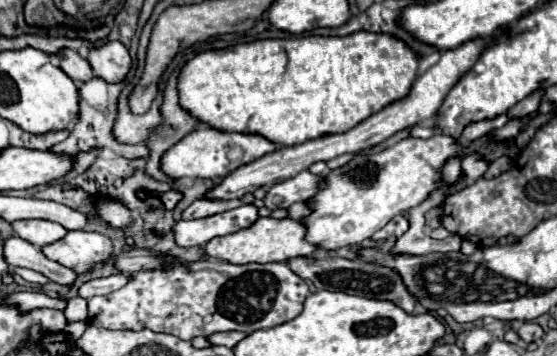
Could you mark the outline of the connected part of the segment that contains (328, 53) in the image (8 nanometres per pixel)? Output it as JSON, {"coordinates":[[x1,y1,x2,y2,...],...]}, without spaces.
{"coordinates":[[358,31,346,37,322,37,322,35,308,35,308,37,290,37,290,39,262,39,262,41,250,41,250,43,240,43,228,49,216,49,216,51,204,51,196,55,192,61,188,61,182,67,180,73,180,105,188,109,194,117,200,121,208,123,214,129,222,131,238,131,238,133,258,133,270,139,276,145,298,145,304,143,306,139,318,139,318,135,334,135,338,131,350,131,350,127,356,127,362,123,362,119,368,119,370,115,382,111,390,103,404,99,410,93,410,87,416,79,418,73,418,55,398,37,388,35,388,33,370,33,370,31]]}

